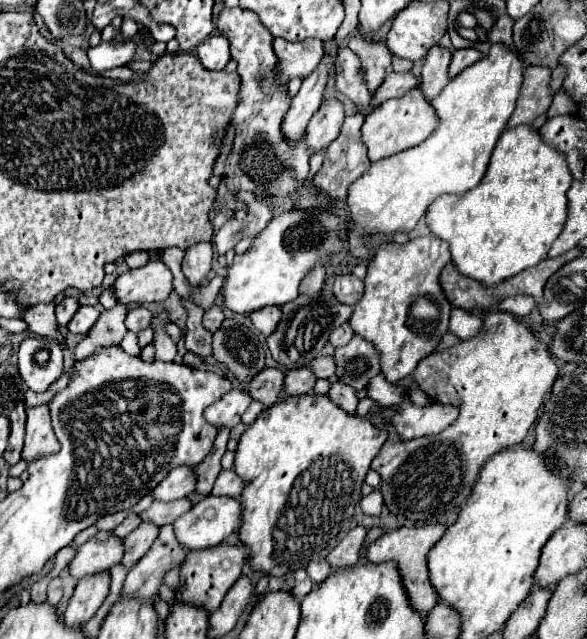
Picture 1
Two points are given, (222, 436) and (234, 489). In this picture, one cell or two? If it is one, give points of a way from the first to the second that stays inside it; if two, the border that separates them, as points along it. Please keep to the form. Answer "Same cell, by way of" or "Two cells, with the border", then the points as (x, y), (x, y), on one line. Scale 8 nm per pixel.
Two cells, with the border (212, 494), (215, 481), (217, 480), (217, 477), (219, 476), (219, 473), (221, 473), (222, 470)

